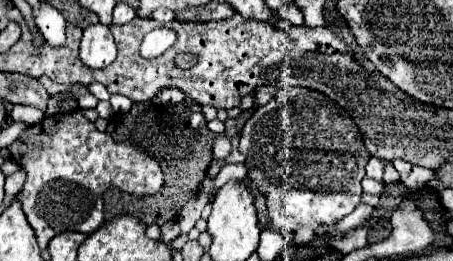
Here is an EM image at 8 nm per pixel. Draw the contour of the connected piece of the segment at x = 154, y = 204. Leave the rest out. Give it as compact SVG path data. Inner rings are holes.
M164 88L151 102L133 104L127 114L115 114L109 120L107 132L117 142L131 142L153 158L159 158L165 174L165 184L155 196L131 196L117 188L107 190L103 195L105 220L111 220L119 214L131 214L147 226L163 226L165 222L175 220L183 204L199 192L205 170L213 160L211 148L215 134L207 128L201 106L177 88Z

